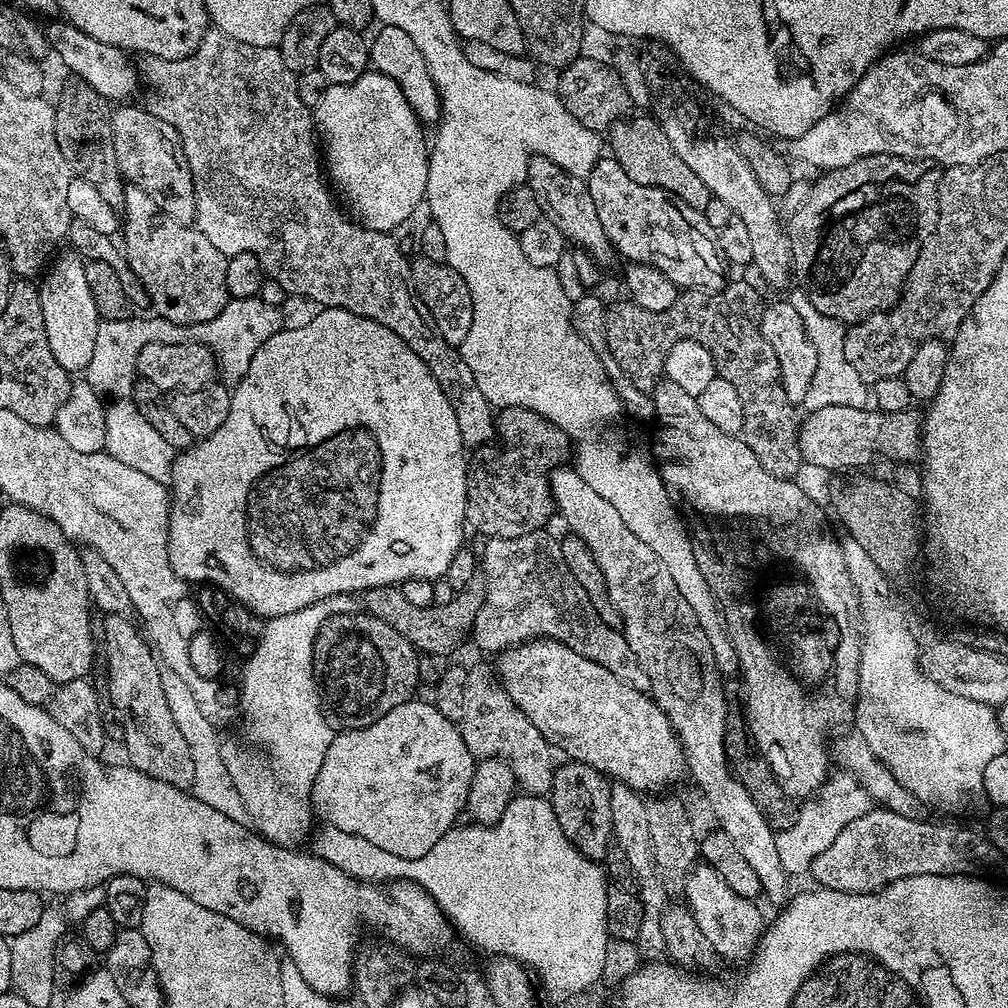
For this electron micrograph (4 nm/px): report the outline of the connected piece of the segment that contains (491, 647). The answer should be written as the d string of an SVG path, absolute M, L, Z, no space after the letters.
M537 530L522 534L522 538L488 538L482 551L482 571L486 578L486 596L478 616L474 619L471 643L484 652L499 654L525 640L547 638L557 640L570 650L606 666L614 678L634 686L634 690L648 692L650 678L638 666L638 658L630 650L623 631L611 628L598 618L598 609L590 602L586 590L574 578L570 566L562 558L557 537Z

